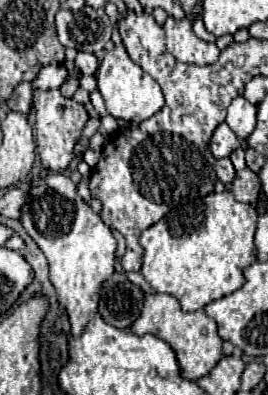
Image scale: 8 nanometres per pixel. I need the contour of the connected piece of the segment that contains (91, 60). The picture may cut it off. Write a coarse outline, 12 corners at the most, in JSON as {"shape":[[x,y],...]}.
{"shape":[[78,52],[76,72],[94,74],[98,58],[90,52]]}

